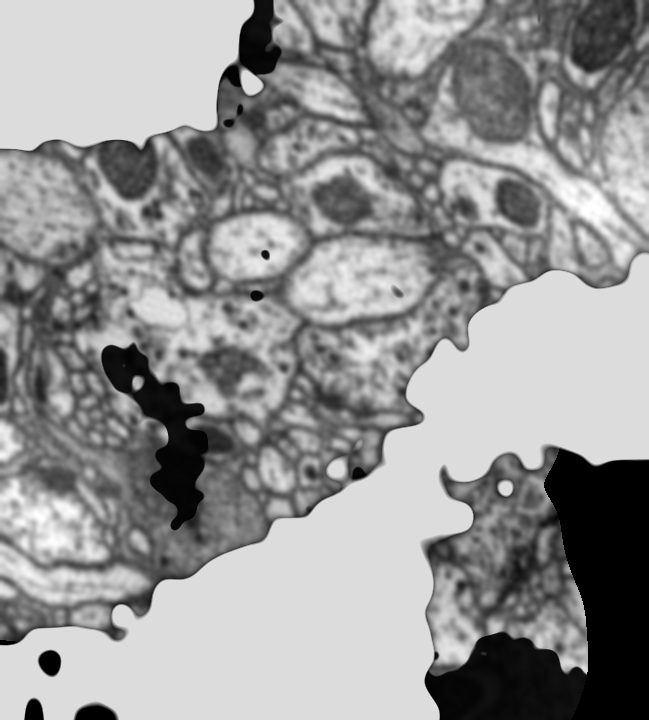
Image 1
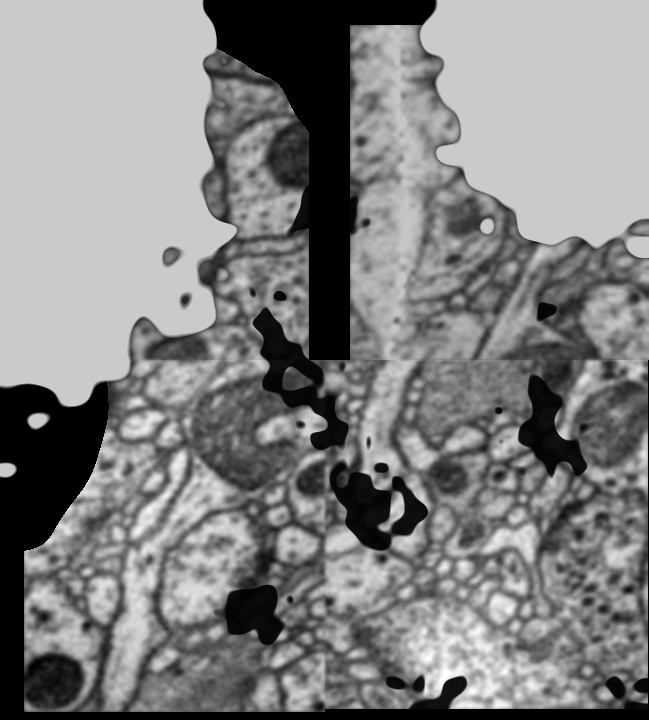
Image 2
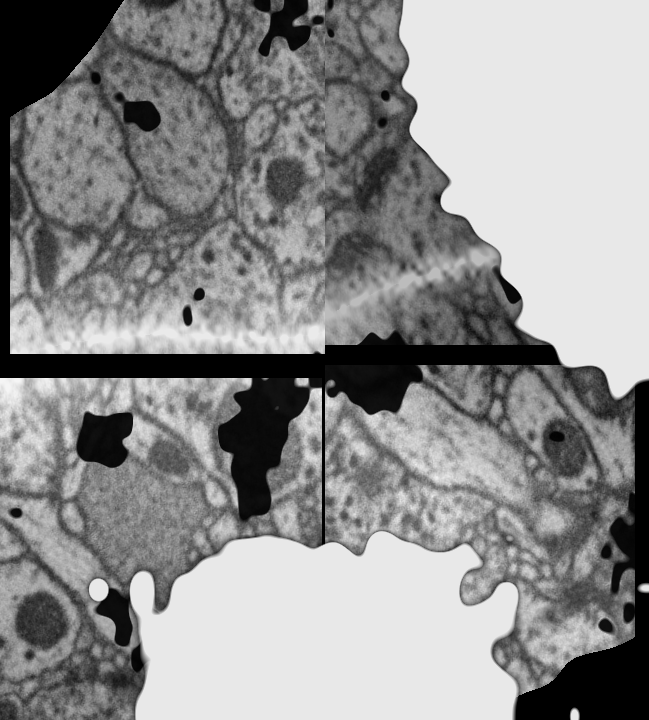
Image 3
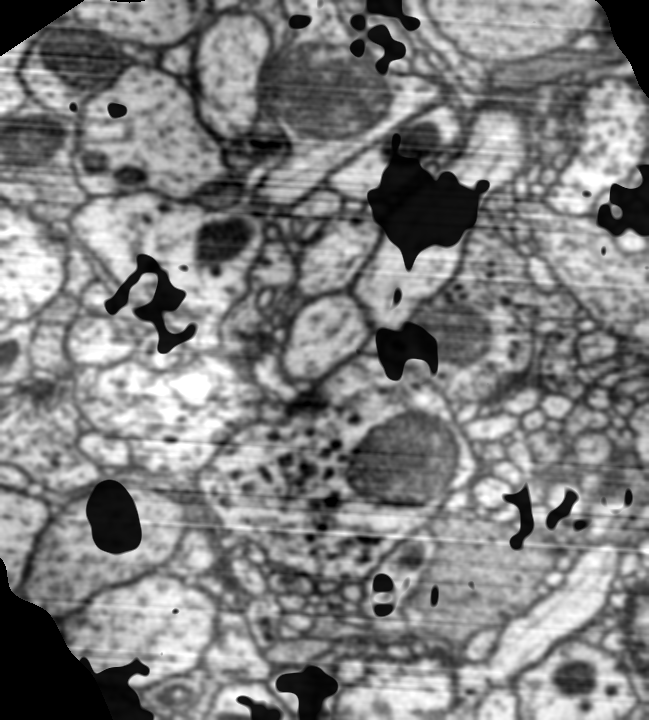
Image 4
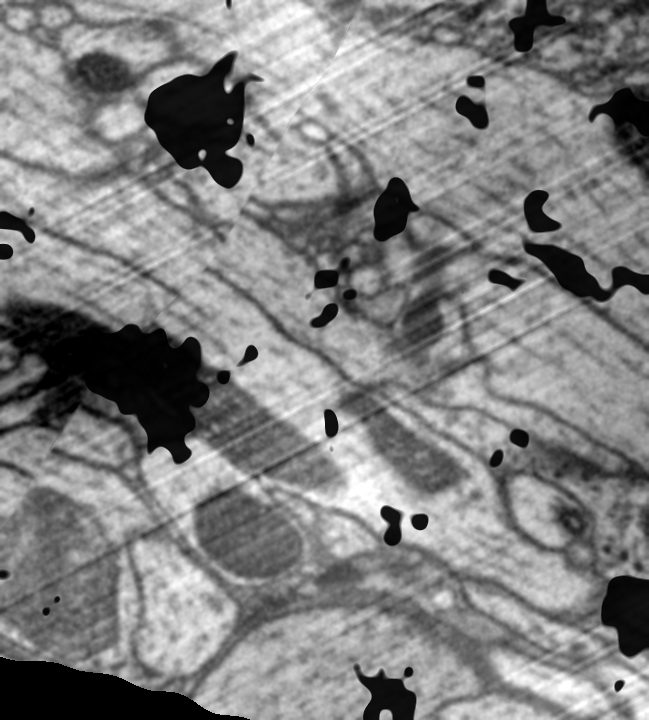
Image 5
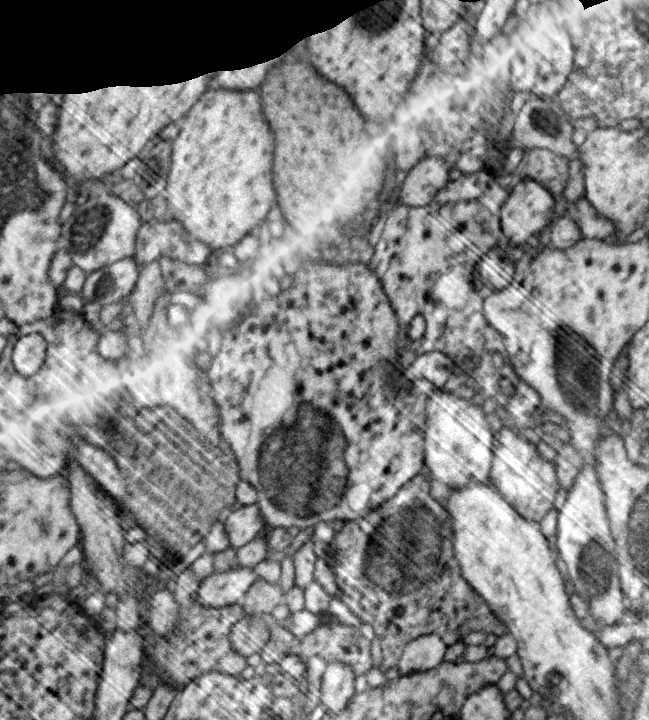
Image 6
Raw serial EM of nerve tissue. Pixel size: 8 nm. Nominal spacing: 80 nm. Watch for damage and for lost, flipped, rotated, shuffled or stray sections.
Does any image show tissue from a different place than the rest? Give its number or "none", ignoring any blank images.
5

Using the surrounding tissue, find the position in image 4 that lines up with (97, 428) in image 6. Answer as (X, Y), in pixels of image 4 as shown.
(454, 663)

